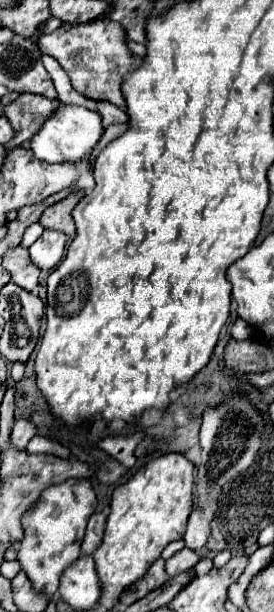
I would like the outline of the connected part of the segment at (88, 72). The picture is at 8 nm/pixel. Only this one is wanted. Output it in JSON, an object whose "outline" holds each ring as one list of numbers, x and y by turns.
{"outline":[[96,19,90,23,62,23,50,35,40,35,40,51,50,57,56,57,64,71,70,75,72,85,78,93,94,101,110,101,122,111,126,109,126,101,120,91,122,77,140,67,142,59,132,55,126,47,126,33,122,25,110,19]]}

